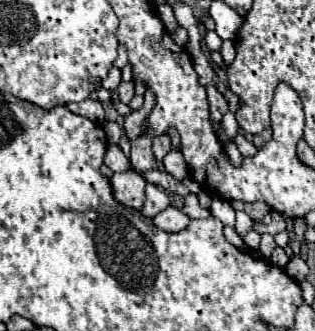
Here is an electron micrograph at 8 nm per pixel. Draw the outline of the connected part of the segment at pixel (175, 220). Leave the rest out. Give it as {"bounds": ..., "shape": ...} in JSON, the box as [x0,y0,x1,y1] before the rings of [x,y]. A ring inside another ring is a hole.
{"bounds":[153,206,189,232],"shape":[[[167,206],[163,212],[159,212],[159,214],[153,218],[153,224],[155,224],[159,230],[165,230],[165,232],[181,232],[181,230],[189,224],[189,218],[187,218],[185,214],[181,214],[179,208]]]}

